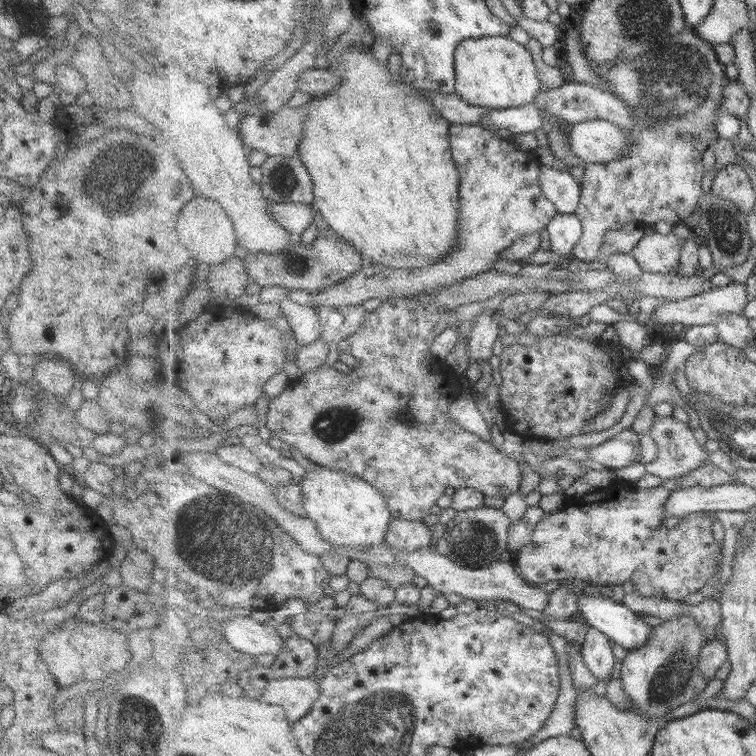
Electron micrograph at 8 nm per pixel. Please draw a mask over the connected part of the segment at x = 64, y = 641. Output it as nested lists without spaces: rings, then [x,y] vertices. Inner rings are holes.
[[[73,616],[43,634],[37,643],[37,650],[55,682],[63,688],[83,680],[91,680],[91,682],[103,680],[107,674],[97,674],[97,672],[113,672],[123,664],[127,664],[132,649],[127,640],[125,632],[119,632],[102,621],[88,623]]]

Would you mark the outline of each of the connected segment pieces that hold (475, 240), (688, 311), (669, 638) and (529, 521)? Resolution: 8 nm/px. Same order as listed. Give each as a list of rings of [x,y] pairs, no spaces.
[[[452,125],[452,155],[460,172],[460,213],[456,247],[440,261],[428,267],[395,268],[365,263],[355,274],[334,287],[311,294],[311,303],[321,306],[357,306],[378,298],[422,296],[442,286],[457,284],[489,272],[497,258],[513,247],[517,239],[544,232],[558,210],[540,187],[541,164],[529,162],[527,151],[520,151],[510,138],[501,138],[483,125]]]
[[[733,282],[723,287],[712,287],[699,295],[695,295],[678,301],[669,301],[660,306],[656,306],[648,325],[658,328],[663,324],[683,324],[685,329],[692,326],[703,326],[714,324],[721,316],[727,313],[744,314],[745,305],[749,302],[747,294],[749,287],[746,283]]]
[[[683,615],[657,625],[652,632],[652,637],[642,647],[628,651],[623,659],[624,666],[620,679],[623,681],[627,694],[633,700],[633,710],[637,710],[646,717],[660,719],[675,708],[697,698],[712,682],[711,679],[706,679],[700,671],[700,656],[708,641],[697,619]]]
[[[531,506],[527,513],[519,520],[513,521],[509,529],[508,552],[510,559],[515,564],[518,554],[525,548],[534,535],[537,524],[545,516],[545,512],[539,506]]]

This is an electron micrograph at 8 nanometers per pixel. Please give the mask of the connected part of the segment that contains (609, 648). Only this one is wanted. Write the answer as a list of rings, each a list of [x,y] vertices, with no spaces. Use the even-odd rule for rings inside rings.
[[[589,625],[582,645],[586,665],[599,680],[607,680],[608,683],[617,662],[612,643],[606,634]]]

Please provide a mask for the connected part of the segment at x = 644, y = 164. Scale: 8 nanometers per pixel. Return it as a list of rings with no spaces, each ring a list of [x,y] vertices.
[[[685,30],[668,38],[661,46],[628,61],[621,59],[603,66],[589,58],[587,62],[600,80],[607,83],[613,94],[623,100],[627,107],[631,107],[638,122],[638,127],[627,130],[630,131],[632,145],[622,157],[606,163],[585,164],[581,181],[581,204],[575,211],[583,225],[583,236],[575,245],[574,258],[592,266],[598,263],[607,232],[619,230],[619,227],[630,222],[636,223],[641,229],[647,225],[656,226],[662,220],[681,226],[693,216],[699,199],[708,188],[703,156],[707,148],[711,148],[715,140],[720,138],[716,123],[719,107],[723,103],[723,91],[729,79],[712,44],[697,36],[693,30]]]

